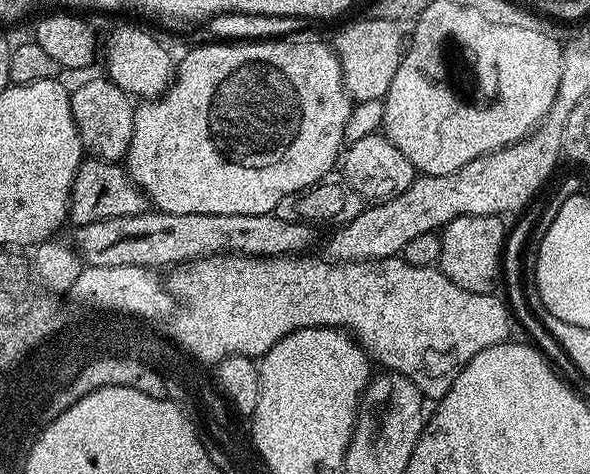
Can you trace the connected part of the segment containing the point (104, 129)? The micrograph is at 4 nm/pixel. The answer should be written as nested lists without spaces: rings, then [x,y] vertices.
[[[109,77],[90,78],[70,90],[70,103],[80,132],[83,151],[101,162],[121,163],[132,144],[134,107],[131,95],[125,94]]]

